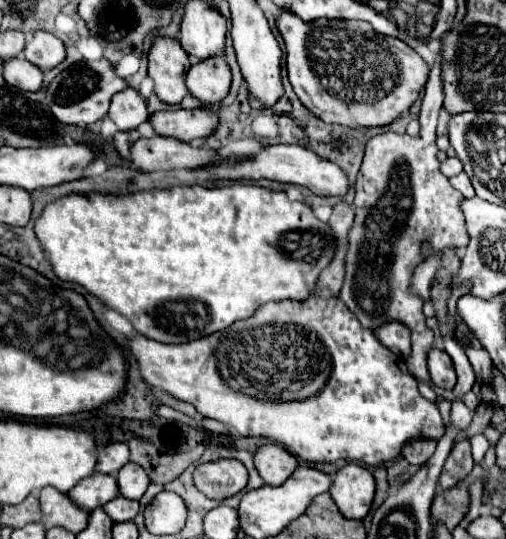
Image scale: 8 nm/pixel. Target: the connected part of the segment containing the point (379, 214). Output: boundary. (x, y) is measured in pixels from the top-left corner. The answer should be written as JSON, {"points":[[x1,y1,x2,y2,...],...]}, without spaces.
{"points":[[437,59,425,85,419,135,409,137,387,131,367,143,365,159,355,181,355,225,349,233,349,251,345,261,347,275,339,299,367,329,377,329,389,321,407,325,413,341,413,353,407,359,409,371,417,381,429,383,437,395,453,401,452,390,437,389,429,379,427,351,433,345,433,331,425,325,425,315,421,311,423,299,409,293,413,269,421,263,423,241,429,241,435,249,451,245,465,249,469,241,463,213,459,209,463,195,459,195,459,191,455,191,449,179,439,171,435,127,441,107,443,77,441,61]]}

